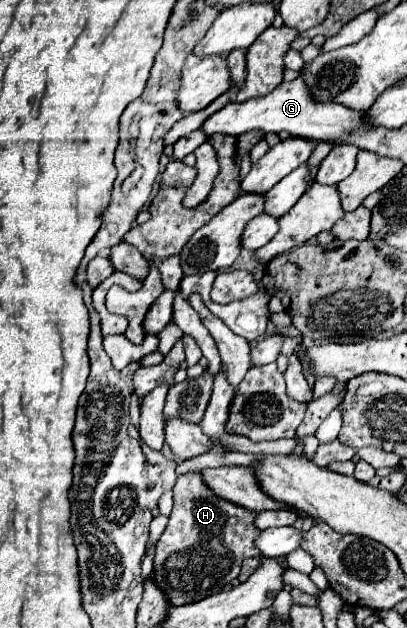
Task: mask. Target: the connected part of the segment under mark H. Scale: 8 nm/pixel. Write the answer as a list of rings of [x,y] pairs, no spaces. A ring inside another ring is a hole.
[[[200,472],[178,476],[174,486],[174,508],[168,526],[156,544],[154,556],[154,580],[172,606],[192,604],[220,592],[226,584],[238,578],[242,560],[250,556],[262,558],[260,552],[252,548],[252,538],[260,534],[254,526],[254,518],[256,514],[252,510],[216,496],[204,484]],[[204,542],[210,550],[188,552]]]

